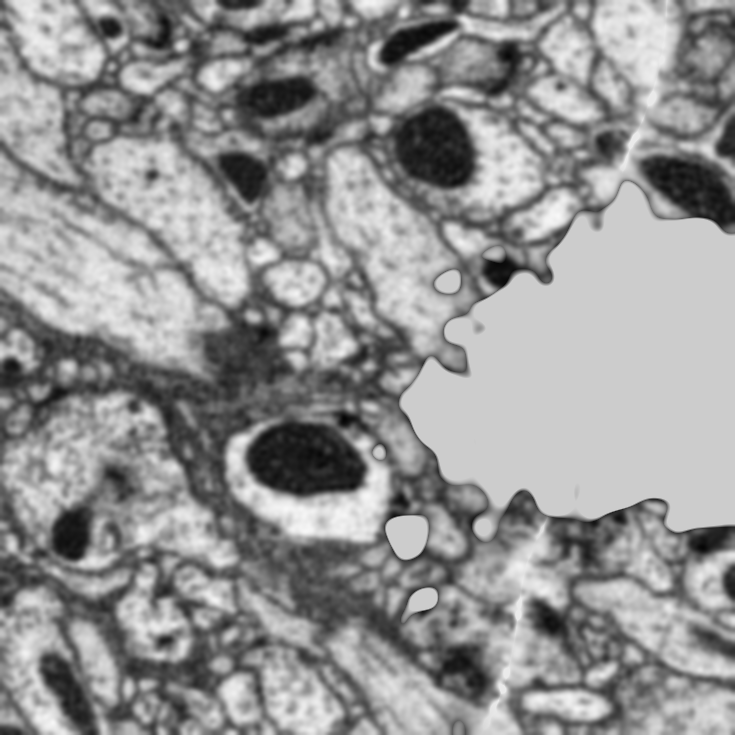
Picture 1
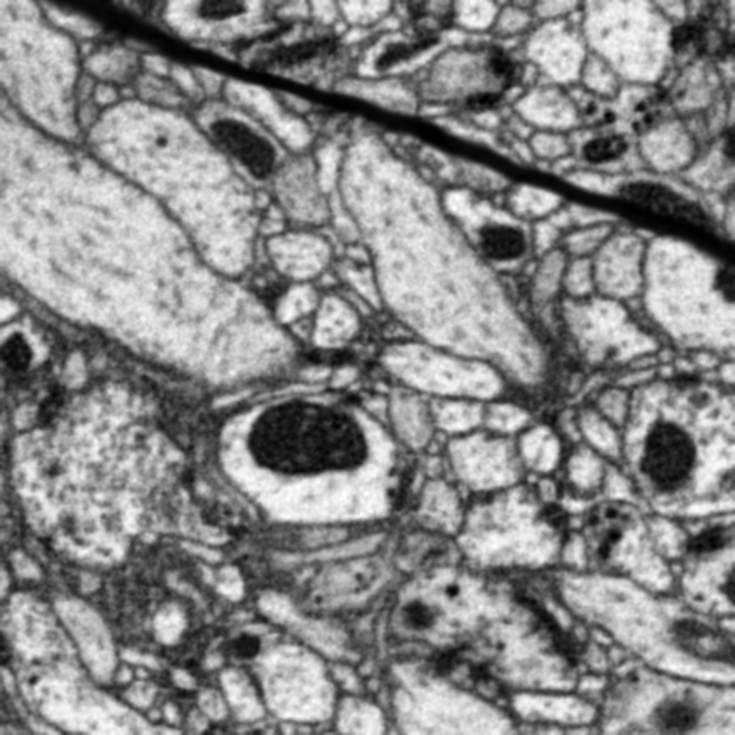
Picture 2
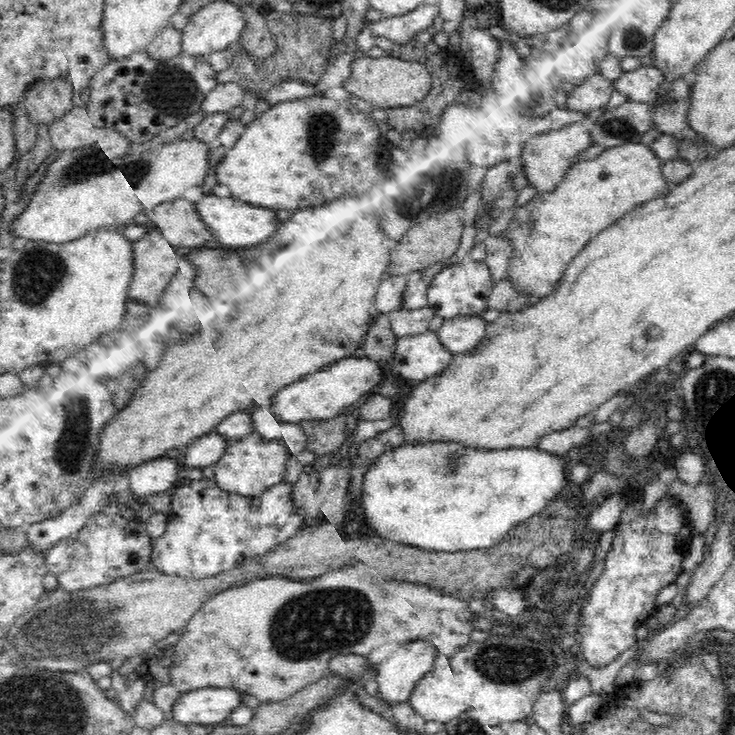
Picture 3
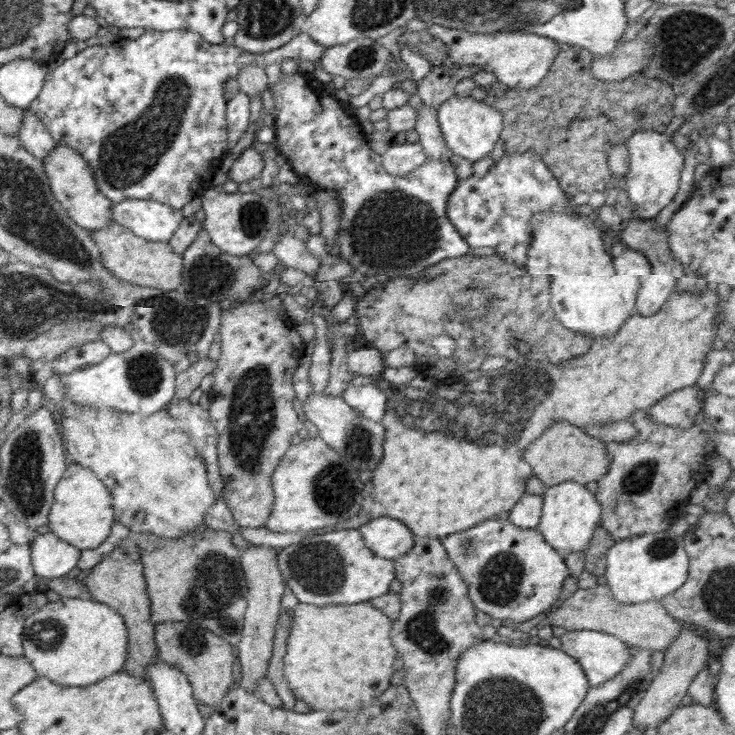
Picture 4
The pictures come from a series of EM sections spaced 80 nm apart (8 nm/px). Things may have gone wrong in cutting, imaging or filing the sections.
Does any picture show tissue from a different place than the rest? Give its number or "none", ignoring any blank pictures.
4

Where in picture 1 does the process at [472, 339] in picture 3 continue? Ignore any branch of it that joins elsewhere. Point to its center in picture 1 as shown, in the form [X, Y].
[297, 332]

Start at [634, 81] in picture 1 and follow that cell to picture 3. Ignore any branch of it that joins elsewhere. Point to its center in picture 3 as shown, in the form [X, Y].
[141, 4]

